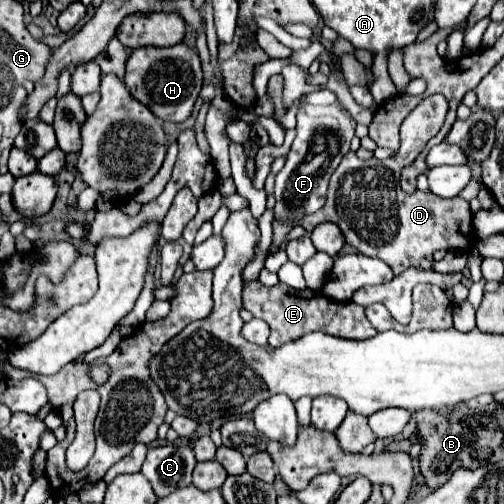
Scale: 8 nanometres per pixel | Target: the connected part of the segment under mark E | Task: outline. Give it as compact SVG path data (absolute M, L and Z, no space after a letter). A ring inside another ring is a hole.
M259 281L247 283L243 289L243 307L247 311L251 311L253 317L269 323L269 327L271 327L269 345L271 347L279 347L287 341L299 339L311 331L323 331L323 333L343 337L343 339L367 339L377 333L371 327L371 323L367 321L361 305L357 305L353 301L351 303L335 303L335 301L329 301L327 297L319 295L319 291L311 291L311 289L299 291L299 289L293 289L285 283L279 283L275 287L265 287Z

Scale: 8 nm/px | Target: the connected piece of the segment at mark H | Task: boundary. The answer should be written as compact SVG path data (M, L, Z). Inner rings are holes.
M179 43L175 47L165 47L165 49L139 47L127 59L125 85L129 87L131 95L137 101L141 101L145 107L151 109L155 117L171 123L181 123L191 115L195 99L203 85L201 59L185 43Z

